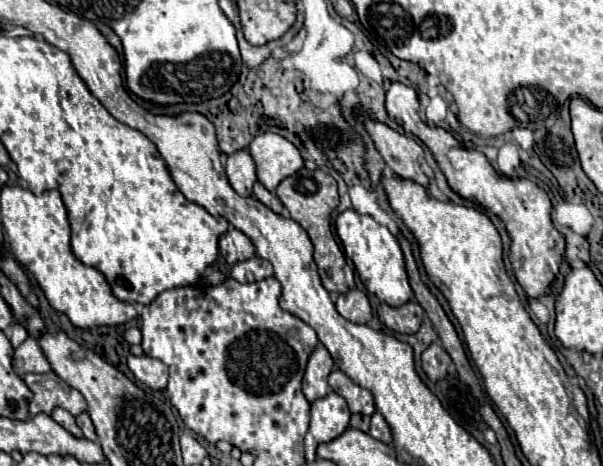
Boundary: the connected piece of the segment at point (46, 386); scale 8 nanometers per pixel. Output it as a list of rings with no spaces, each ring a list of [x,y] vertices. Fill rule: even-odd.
[[[54,372],[26,374],[24,382],[34,394],[34,398],[30,402],[32,416],[38,412],[50,414],[50,410],[54,406],[68,410],[72,416],[78,416],[80,412],[86,410],[86,400],[82,398],[82,394],[78,390],[70,388],[66,382],[62,382]]]

